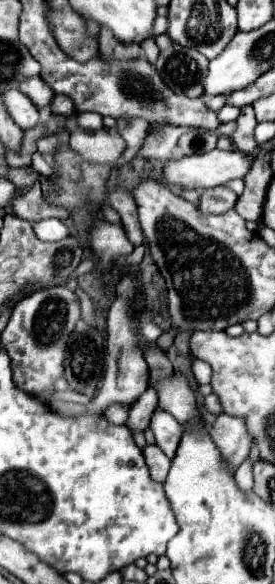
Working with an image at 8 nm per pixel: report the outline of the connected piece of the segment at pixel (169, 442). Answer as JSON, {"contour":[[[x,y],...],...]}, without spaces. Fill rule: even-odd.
{"contour":[[[154,412],[152,420],[150,420],[150,428],[152,428],[154,436],[156,436],[156,444],[162,448],[162,452],[168,458],[174,458],[176,448],[178,448],[178,444],[182,440],[182,434],[190,432],[196,424],[198,424],[198,420],[190,420],[188,424],[180,424],[168,412]]]}

